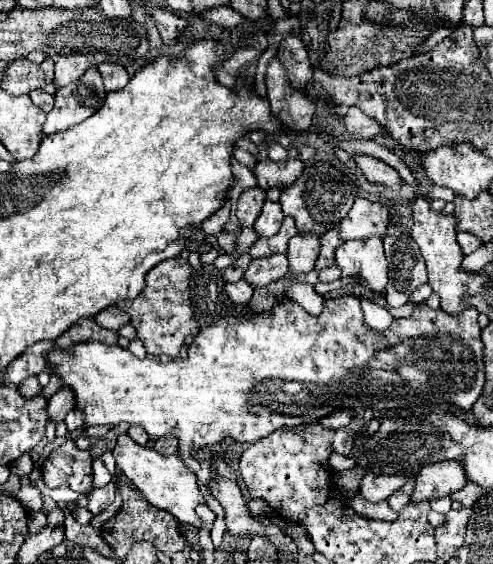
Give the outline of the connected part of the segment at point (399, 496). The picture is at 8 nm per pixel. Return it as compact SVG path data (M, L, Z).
M410 479L404 487L400 487L398 491L394 491L394 493L388 497L388 505L392 505L392 511L400 511L404 505L408 505L412 489L414 489L414 479Z

